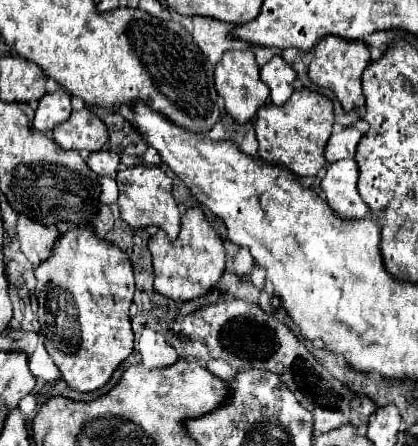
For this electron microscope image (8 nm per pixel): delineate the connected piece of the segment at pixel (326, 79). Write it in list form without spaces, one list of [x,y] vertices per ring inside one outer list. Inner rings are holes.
[[[324,37],[316,47],[314,47],[314,57],[310,61],[308,67],[308,77],[312,83],[316,83],[318,87],[330,89],[336,99],[340,101],[344,111],[352,111],[356,107],[364,105],[364,95],[362,95],[362,85],[360,85],[360,77],[362,71],[370,65],[370,51],[366,43],[358,43],[358,41],[346,41],[340,37]]]

